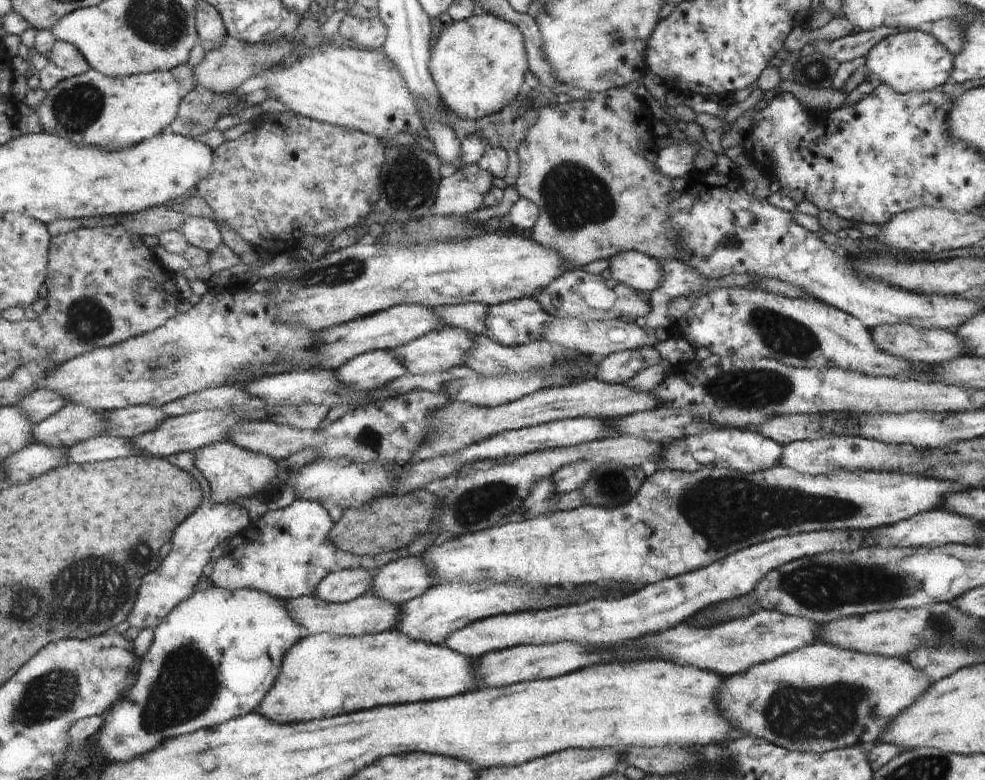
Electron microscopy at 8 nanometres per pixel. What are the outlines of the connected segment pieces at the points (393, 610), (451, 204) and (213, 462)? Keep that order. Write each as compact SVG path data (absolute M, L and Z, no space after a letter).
M368 591L347 603L327 603L312 594L287 599L287 606L290 616L301 623L308 635L334 633L340 636L360 636L381 633L395 628L400 610L400 605L375 597Z
M476 163L458 168L450 177L441 177L438 185L437 199L430 210L430 215L454 215L466 216L468 213L477 211L482 206L485 194L492 188L494 177Z
M230 438L213 442L195 455L195 466L209 480L211 495L219 503L236 503L240 498L255 497L279 475L278 460L267 454L246 450Z

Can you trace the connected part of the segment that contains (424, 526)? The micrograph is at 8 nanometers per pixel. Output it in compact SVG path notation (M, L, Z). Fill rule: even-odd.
M432 488L378 497L366 505L344 509L342 518L330 532L330 540L339 549L361 556L374 556L381 552L398 550L412 544L418 534L430 528L434 506L436 495Z

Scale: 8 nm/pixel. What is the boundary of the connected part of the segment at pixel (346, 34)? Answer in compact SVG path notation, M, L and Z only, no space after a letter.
M345 15L337 30L340 37L351 39L360 48L374 51L380 48L386 40L387 28L379 16L368 20Z

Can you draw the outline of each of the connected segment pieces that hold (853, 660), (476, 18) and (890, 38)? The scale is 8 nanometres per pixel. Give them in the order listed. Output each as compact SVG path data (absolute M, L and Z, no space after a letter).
M818 640L812 644L801 646L800 649L787 652L781 657L776 657L772 661L754 665L744 673L738 673L734 676L727 677L724 685L717 690L717 705L721 708L721 715L733 724L740 734L750 735L751 737L758 737L774 743L776 746L788 749L789 751L800 752L816 752L823 753L834 749L841 749L851 747L854 745L867 746L872 742L878 741L881 734L885 732L885 728L889 725L890 721L901 713L904 709L910 708L913 701L917 701L926 689L932 683L926 679L921 671L914 668L908 660L903 660L894 657L885 657L882 655L873 655L870 653L861 653L858 651L838 648Z
M485 12L454 21L431 48L429 69L440 100L456 117L477 119L516 101L528 68L524 37L511 22Z
M925 28L888 35L868 52L865 63L871 70L870 74L872 72L882 83L889 84L900 93L919 93L943 86L949 81L954 65L955 55Z

